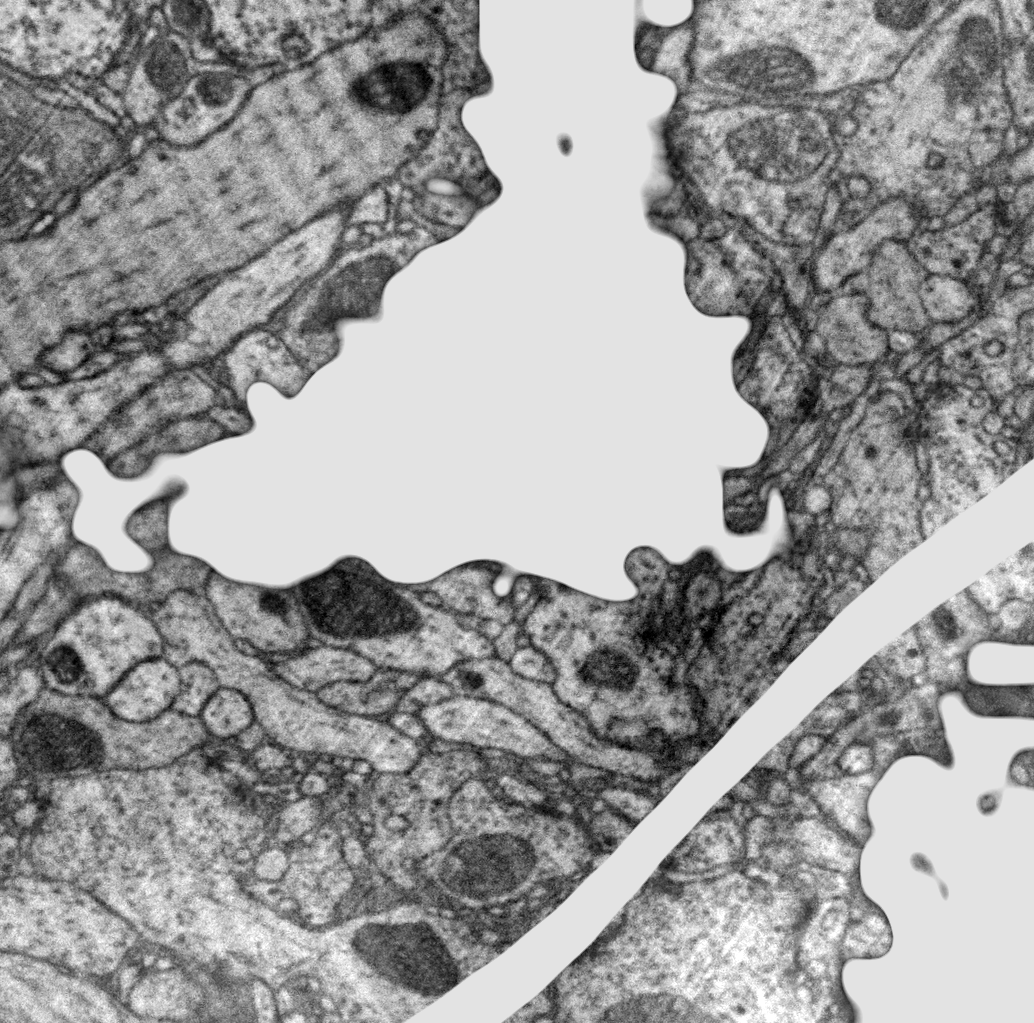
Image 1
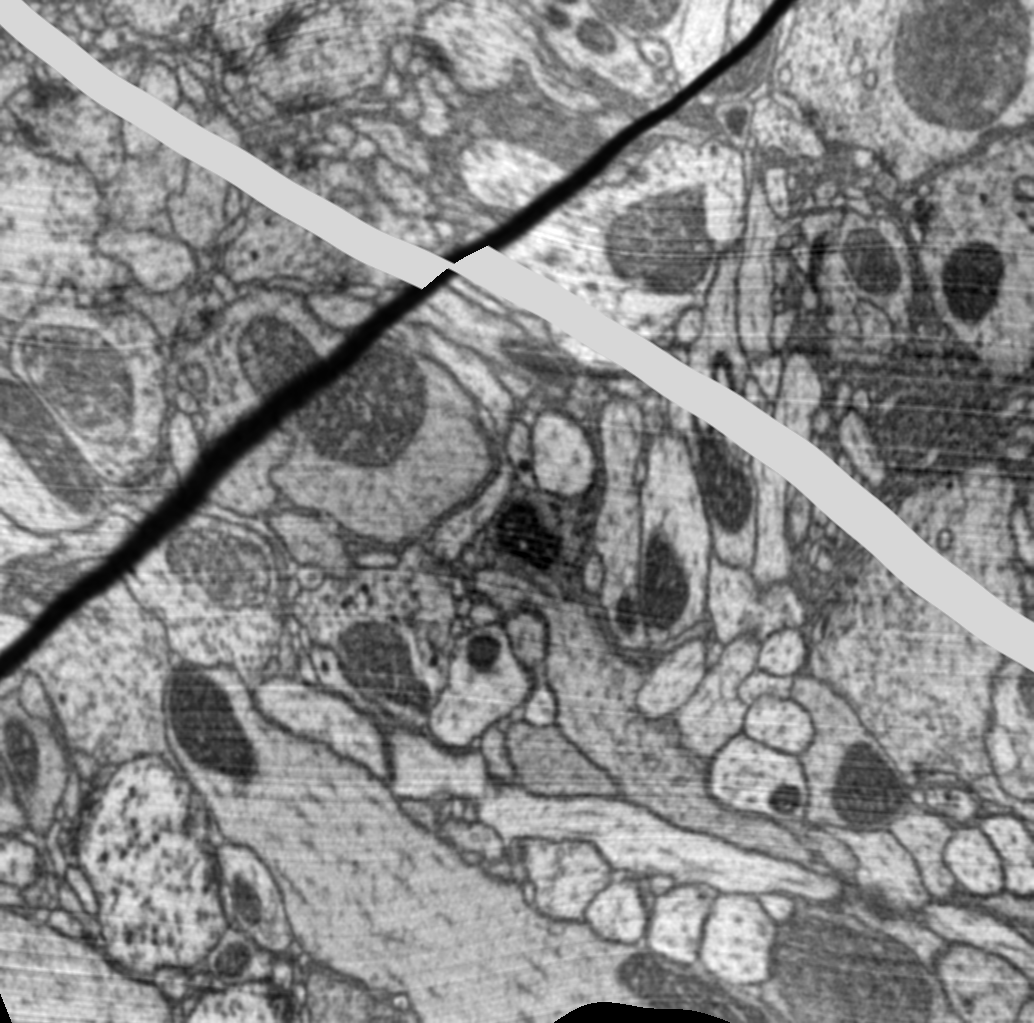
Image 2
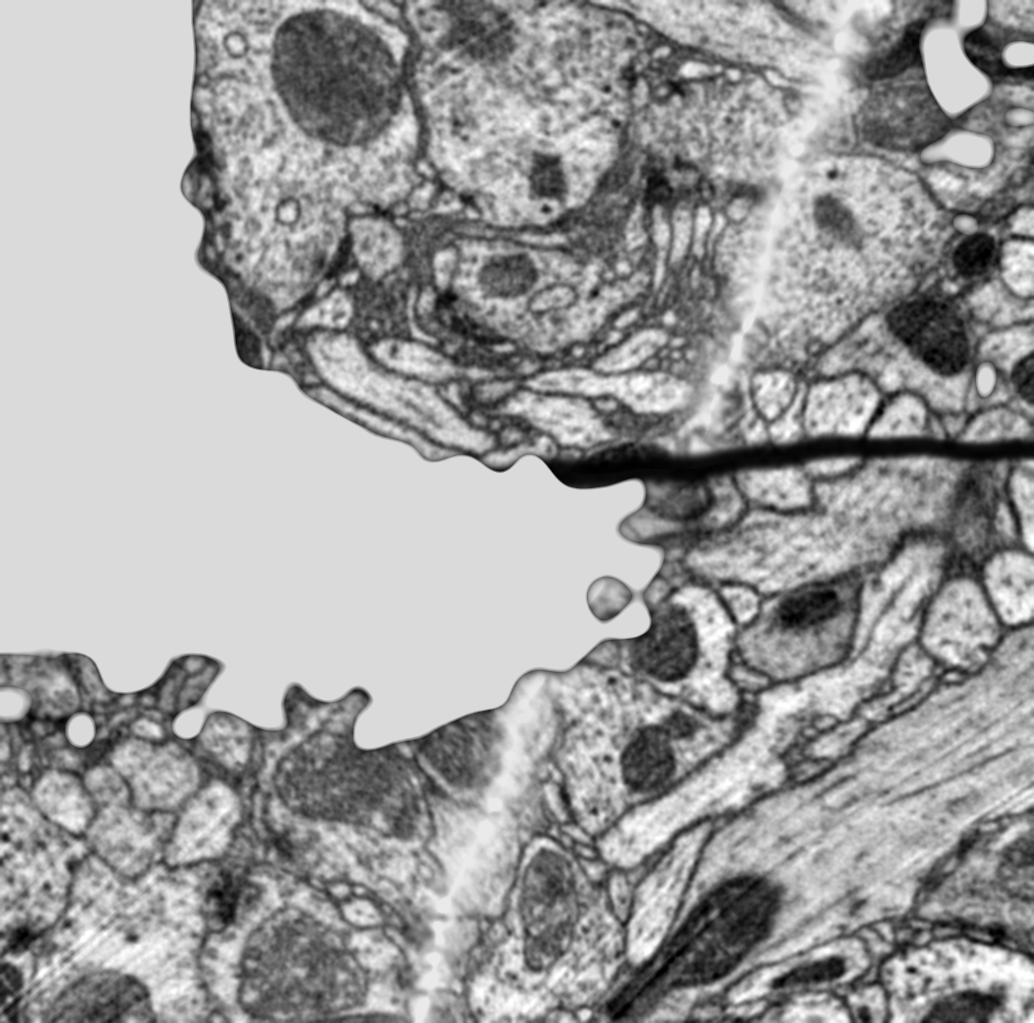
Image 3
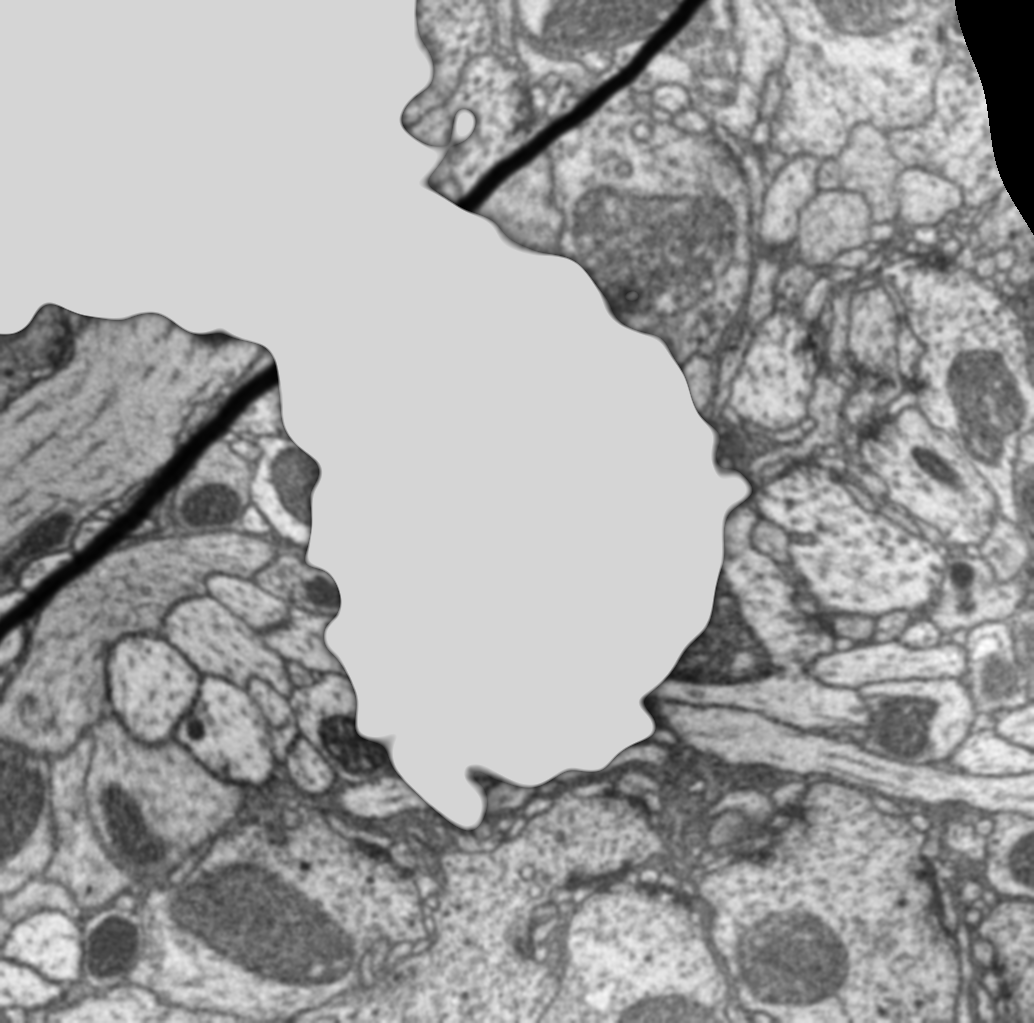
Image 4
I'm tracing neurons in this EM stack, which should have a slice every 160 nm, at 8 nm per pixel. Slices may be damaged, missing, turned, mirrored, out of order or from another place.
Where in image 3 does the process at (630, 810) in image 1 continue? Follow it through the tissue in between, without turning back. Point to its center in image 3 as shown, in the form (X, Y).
(412, 358)

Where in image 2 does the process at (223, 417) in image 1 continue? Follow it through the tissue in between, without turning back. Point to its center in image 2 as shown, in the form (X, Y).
(526, 633)

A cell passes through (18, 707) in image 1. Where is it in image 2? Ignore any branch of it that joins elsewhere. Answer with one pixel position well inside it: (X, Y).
(889, 883)

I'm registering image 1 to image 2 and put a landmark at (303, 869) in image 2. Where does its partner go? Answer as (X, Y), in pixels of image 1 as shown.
(212, 158)

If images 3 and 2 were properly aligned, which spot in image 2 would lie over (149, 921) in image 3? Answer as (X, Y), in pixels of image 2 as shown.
(68, 242)

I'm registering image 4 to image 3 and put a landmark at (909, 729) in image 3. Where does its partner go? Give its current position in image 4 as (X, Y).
(143, 460)

